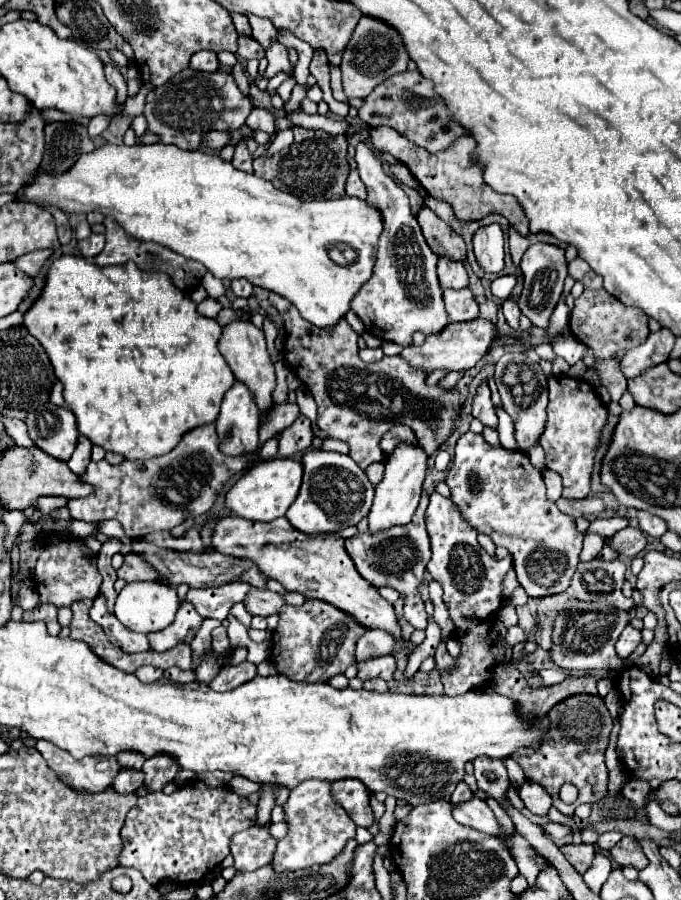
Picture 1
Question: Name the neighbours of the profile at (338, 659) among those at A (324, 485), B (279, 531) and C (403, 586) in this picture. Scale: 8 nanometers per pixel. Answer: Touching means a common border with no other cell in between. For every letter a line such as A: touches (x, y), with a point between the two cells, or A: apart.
A: apart
B: touches (340, 609)
C: apart

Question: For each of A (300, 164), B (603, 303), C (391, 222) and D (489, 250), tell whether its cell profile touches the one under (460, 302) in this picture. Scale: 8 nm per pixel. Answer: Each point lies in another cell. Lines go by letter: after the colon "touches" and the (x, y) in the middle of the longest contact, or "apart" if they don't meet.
A: apart
B: apart
C: touches (444, 306)
D: apart

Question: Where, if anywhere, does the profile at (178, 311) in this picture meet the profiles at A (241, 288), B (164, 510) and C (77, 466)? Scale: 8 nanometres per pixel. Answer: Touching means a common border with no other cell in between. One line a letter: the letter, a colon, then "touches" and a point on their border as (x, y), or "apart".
A: apart
B: touches (173, 447)
C: touches (87, 438)

